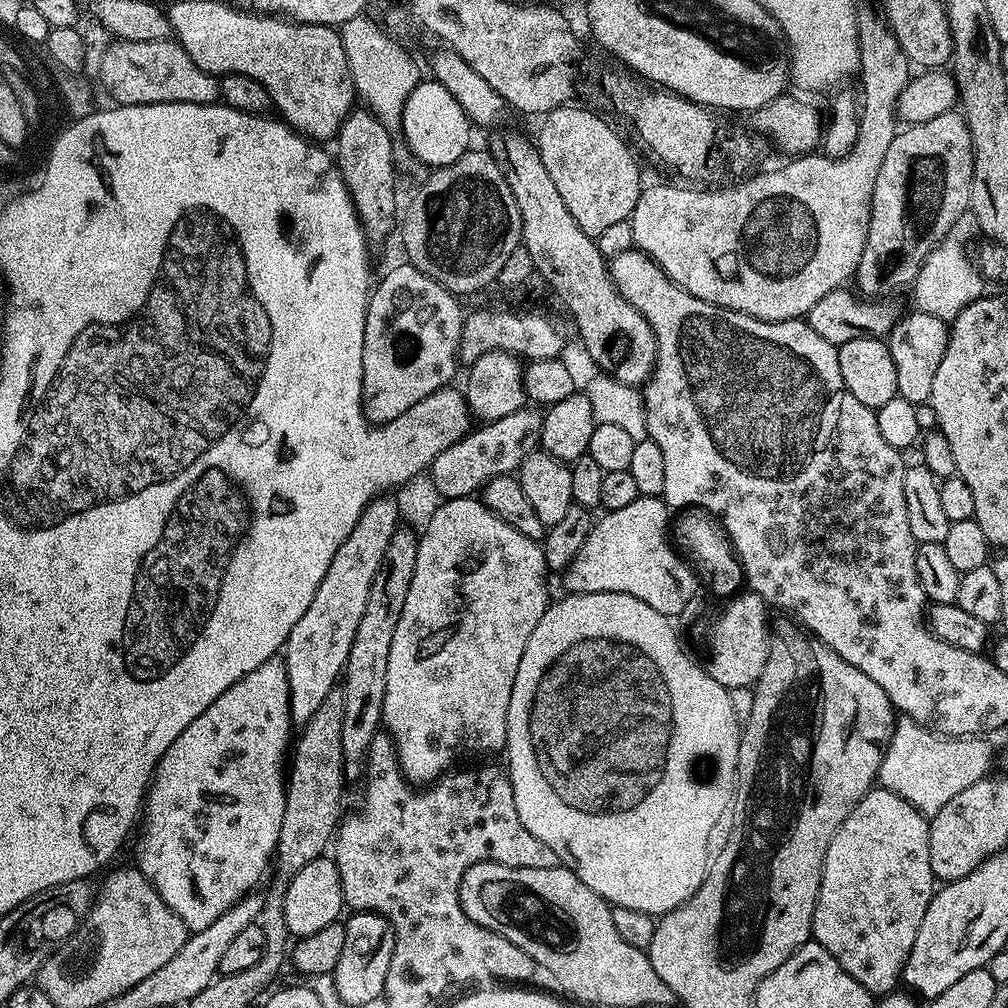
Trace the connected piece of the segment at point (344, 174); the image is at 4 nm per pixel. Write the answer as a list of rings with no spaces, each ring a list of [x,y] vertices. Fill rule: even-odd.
[[[360,106],[348,113],[334,137],[334,167],[348,188],[365,237],[372,242],[384,240],[394,232],[392,215],[396,212],[396,158],[392,154],[392,140],[388,135],[389,128],[368,108]]]

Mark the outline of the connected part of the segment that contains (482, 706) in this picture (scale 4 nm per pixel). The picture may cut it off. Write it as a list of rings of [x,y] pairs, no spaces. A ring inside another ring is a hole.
[[[472,496],[445,499],[432,516],[430,524],[421,531],[410,591],[406,596],[402,615],[398,618],[393,641],[390,642],[390,666],[386,666],[386,698],[382,721],[383,727],[396,742],[396,755],[400,758],[400,768],[413,785],[428,786],[439,780],[455,765],[452,763],[463,752],[496,752],[507,745],[510,694],[514,686],[514,678],[518,674],[518,662],[522,662],[526,642],[530,642],[534,634],[534,626],[538,626],[542,614],[550,603],[548,580],[544,577],[544,572],[546,573],[546,565],[541,545],[537,541],[526,538],[500,516],[495,516],[481,499]]]

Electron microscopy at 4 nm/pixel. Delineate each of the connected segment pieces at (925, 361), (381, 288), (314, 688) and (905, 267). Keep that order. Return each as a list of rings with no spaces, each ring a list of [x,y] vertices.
[[[915,310],[909,312],[909,316],[908,313],[901,315],[886,336],[890,358],[894,358],[894,370],[898,374],[896,395],[906,398],[906,402],[911,404],[927,404],[934,386],[934,374],[938,374],[942,354],[946,354],[950,328],[942,318],[934,318],[934,314],[922,314]]]
[[[401,262],[397,268],[392,268],[380,280],[380,285],[371,289],[368,297],[368,317],[364,323],[364,341],[362,342],[362,390],[364,391],[364,414],[373,424],[389,424],[394,418],[398,418],[402,414],[406,414],[406,410],[410,410],[410,406],[414,406],[418,402],[422,402],[422,398],[437,395],[452,379],[456,376],[456,364],[458,365],[458,357],[460,355],[460,339],[462,338],[462,330],[464,329],[465,309],[460,309],[457,297],[449,288],[443,288],[438,282],[434,282],[434,278],[430,278],[426,274],[422,274],[422,270],[418,270],[413,264]]]
[[[375,500],[369,503],[367,509],[363,512],[362,518],[355,523],[354,528],[347,538],[341,540],[338,546],[338,554],[334,554],[330,566],[325,568],[322,582],[318,586],[318,590],[314,594],[310,606],[306,606],[306,614],[302,614],[302,618],[298,618],[294,630],[290,630],[288,640],[284,643],[282,659],[288,671],[288,681],[290,682],[290,714],[292,715],[293,725],[303,726],[306,722],[310,722],[310,718],[314,715],[314,710],[318,710],[318,706],[322,706],[322,698],[326,698],[326,694],[330,694],[330,690],[337,687],[338,681],[341,679],[344,671],[344,664],[347,662],[348,655],[350,654],[350,646],[354,646],[354,634],[358,634],[358,622],[362,622],[362,614],[366,611],[366,602],[370,598],[370,586],[374,582],[374,574],[378,574],[378,566],[382,566],[382,557],[386,554],[386,546],[390,546],[390,538],[394,538],[394,534],[400,524],[401,515],[398,510],[397,501],[386,501],[387,500]]]
[[[953,110],[905,129],[890,142],[878,182],[874,182],[866,246],[854,273],[855,291],[864,298],[892,298],[895,292],[915,284],[928,255],[961,223],[960,215],[967,213],[972,203],[972,139],[963,115]]]

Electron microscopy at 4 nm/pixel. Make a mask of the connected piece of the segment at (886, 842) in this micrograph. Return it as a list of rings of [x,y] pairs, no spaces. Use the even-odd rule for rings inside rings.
[[[876,786],[860,799],[858,806],[854,806],[854,810],[846,818],[846,822],[842,822],[838,834],[834,834],[834,838],[826,850],[820,893],[816,899],[816,910],[812,919],[812,936],[815,943],[821,944],[844,967],[846,974],[850,974],[850,978],[858,981],[867,992],[872,993],[873,997],[876,998],[883,998],[889,995],[901,983],[904,964],[908,961],[908,955],[914,946],[914,938],[918,938],[918,926],[922,926],[922,918],[926,914],[934,895],[934,887],[932,888],[934,877],[930,870],[928,825],[929,821],[914,805],[906,802],[906,798],[894,794],[888,788]]]

